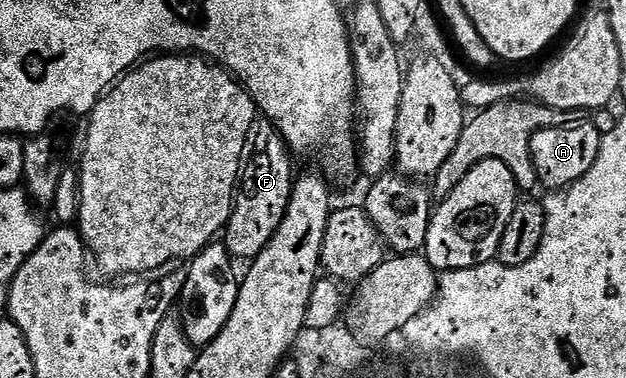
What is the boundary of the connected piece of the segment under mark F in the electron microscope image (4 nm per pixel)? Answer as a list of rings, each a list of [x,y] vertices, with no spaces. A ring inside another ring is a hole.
[[[258,121],[249,134],[247,154],[241,164],[239,186],[233,200],[233,212],[225,224],[225,247],[237,259],[251,261],[275,237],[283,217],[287,213],[289,198],[293,196],[295,170],[285,138],[268,121]]]

